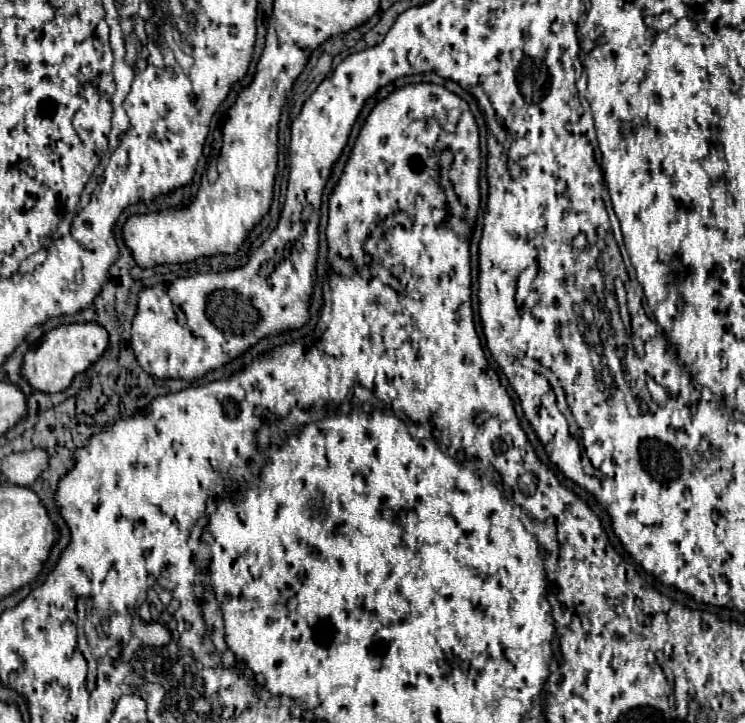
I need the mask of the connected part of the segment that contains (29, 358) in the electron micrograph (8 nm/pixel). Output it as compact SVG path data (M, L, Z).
M68 324L58 326L46 334L42 334L40 344L30 346L30 350L24 354L24 362L20 368L22 378L40 392L62 392L70 386L72 378L80 372L84 372L90 364L94 364L102 352L108 346L108 332L100 324Z

